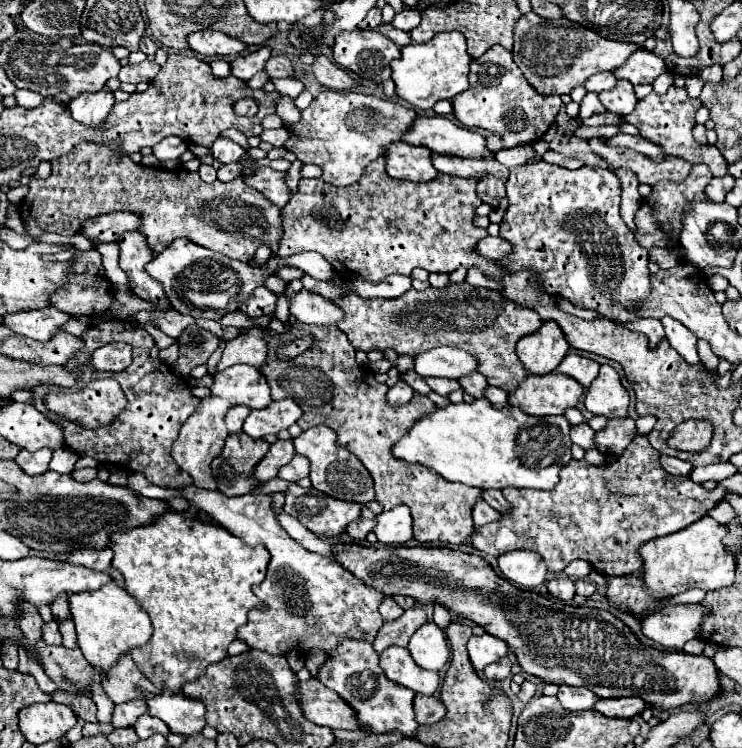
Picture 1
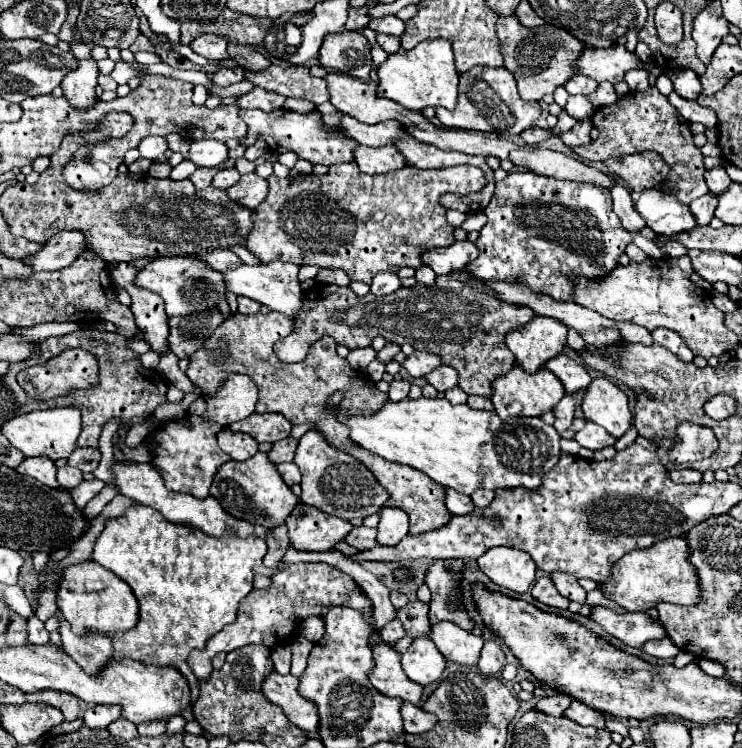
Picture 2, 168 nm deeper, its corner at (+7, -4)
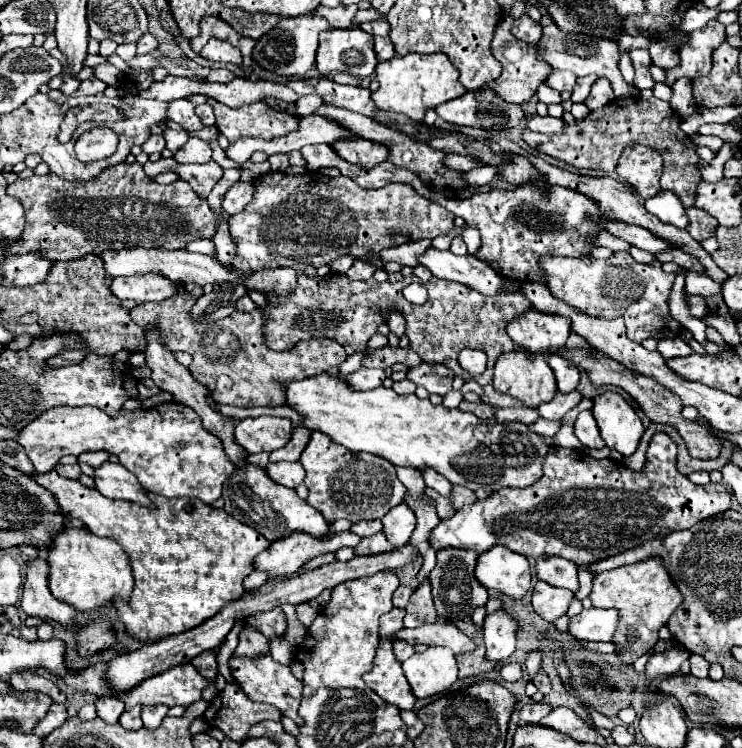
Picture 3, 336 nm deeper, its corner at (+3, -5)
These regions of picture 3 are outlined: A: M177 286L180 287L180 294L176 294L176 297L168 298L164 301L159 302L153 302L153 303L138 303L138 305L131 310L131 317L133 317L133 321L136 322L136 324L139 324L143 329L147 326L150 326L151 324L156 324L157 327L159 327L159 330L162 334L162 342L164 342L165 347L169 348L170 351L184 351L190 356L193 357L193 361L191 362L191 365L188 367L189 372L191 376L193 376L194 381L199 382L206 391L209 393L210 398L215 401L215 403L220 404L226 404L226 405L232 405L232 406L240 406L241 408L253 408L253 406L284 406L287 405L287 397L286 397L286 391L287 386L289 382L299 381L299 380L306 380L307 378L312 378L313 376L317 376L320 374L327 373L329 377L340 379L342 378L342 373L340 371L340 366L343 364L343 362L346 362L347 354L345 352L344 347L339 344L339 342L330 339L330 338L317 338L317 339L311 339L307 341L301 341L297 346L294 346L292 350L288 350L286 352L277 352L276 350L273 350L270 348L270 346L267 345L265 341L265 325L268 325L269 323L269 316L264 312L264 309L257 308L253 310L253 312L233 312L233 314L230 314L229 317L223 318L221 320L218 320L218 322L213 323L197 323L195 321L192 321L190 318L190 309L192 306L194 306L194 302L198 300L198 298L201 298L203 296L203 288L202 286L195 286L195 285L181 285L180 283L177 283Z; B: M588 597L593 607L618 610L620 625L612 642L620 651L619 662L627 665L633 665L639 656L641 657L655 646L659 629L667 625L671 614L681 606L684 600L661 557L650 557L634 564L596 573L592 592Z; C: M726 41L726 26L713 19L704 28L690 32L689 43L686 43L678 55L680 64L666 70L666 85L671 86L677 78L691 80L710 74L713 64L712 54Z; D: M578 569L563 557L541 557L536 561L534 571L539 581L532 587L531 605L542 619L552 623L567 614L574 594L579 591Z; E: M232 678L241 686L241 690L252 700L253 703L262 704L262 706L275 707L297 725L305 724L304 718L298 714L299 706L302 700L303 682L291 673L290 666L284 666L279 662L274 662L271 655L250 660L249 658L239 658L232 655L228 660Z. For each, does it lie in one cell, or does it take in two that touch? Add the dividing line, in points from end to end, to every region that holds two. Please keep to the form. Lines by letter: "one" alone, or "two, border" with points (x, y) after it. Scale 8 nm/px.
A: one
B: one
C: one
D: two, border (539, 580), (558, 587), (565, 587), (573, 595)
E: one

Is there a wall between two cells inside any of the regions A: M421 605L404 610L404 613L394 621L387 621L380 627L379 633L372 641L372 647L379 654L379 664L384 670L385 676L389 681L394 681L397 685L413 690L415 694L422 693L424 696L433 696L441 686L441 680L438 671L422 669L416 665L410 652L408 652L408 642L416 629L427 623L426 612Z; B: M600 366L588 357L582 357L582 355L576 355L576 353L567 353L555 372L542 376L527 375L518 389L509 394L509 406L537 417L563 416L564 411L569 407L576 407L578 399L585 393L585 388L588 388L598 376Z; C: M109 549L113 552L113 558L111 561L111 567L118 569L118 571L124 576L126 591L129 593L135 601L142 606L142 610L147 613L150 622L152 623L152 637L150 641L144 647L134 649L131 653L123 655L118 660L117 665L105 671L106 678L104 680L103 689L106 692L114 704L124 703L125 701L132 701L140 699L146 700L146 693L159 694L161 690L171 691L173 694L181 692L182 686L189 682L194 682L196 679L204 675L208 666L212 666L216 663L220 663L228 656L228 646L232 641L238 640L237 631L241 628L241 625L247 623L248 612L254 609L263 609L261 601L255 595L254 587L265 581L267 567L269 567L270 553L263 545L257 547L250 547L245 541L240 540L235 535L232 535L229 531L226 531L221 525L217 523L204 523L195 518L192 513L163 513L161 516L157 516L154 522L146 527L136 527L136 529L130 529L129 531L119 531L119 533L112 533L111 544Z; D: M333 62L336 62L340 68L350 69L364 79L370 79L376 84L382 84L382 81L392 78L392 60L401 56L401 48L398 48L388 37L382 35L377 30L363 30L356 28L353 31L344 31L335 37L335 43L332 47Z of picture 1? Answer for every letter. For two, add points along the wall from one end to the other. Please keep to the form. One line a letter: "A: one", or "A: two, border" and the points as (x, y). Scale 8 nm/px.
A: two, border (406, 648), (390, 645), (380, 654)
B: two, border (554, 372), (572, 376), (584, 388)
C: two, border (129, 653), (136, 667), (160, 690)
D: one

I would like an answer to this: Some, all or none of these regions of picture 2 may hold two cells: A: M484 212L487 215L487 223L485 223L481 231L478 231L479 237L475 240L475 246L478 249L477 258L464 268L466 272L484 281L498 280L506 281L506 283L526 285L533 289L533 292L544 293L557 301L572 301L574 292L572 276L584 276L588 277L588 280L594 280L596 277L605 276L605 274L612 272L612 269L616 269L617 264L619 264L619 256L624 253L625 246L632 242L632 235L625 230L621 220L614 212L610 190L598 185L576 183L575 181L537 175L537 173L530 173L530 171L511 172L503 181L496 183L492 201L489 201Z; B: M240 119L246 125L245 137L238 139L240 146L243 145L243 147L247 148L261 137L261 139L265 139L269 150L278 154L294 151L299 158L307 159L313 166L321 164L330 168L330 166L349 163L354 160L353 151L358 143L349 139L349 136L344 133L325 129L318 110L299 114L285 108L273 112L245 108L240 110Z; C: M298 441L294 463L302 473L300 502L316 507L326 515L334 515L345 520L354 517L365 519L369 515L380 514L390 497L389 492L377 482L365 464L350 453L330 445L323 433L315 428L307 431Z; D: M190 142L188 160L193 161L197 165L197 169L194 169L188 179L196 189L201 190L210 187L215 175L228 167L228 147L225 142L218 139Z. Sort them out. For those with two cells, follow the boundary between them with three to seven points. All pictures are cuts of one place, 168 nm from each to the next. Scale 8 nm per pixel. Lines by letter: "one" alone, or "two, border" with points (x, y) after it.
A: one
B: one
C: one
D: two, border (226, 163), (222, 162), (213, 166), (197, 167)

